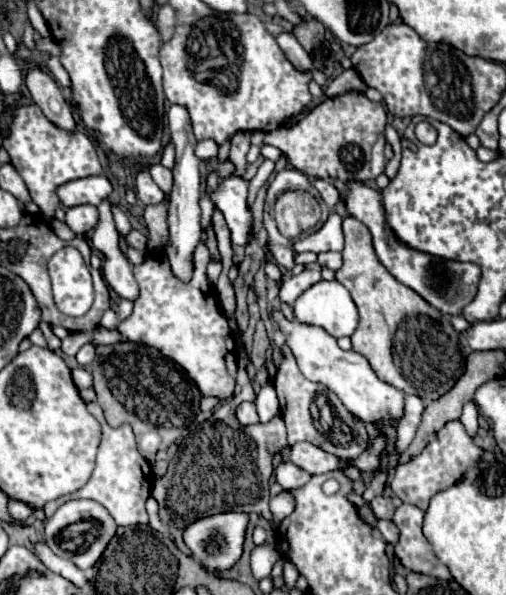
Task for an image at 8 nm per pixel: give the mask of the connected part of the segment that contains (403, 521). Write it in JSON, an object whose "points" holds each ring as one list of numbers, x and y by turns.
{"points":[[402,503,394,513,394,523,400,529,400,539,396,543,396,555,402,565,416,573,424,573,438,579,450,579,450,571,438,561,432,551,432,545,422,533,424,511]]}

